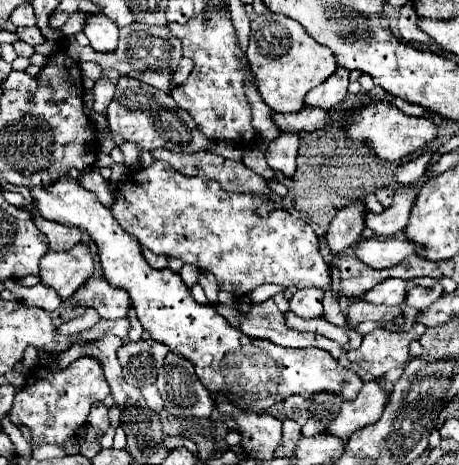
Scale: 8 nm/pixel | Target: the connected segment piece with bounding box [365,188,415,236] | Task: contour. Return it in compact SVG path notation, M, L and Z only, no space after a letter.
M403 188L393 196L393 204L385 212L381 214L369 212L365 216L365 224L373 232L377 232L377 236L395 236L407 226L407 218L411 214L413 204L415 204L413 188Z

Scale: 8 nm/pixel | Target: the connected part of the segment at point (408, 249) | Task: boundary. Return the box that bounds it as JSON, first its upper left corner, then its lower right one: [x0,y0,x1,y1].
[355,238,417,270]

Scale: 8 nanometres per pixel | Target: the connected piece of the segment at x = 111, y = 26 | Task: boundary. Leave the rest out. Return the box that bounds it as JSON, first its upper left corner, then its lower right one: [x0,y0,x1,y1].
[83,16,119,54]

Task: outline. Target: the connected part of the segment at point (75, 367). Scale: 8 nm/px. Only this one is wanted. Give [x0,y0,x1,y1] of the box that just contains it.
[9,358,109,448]

